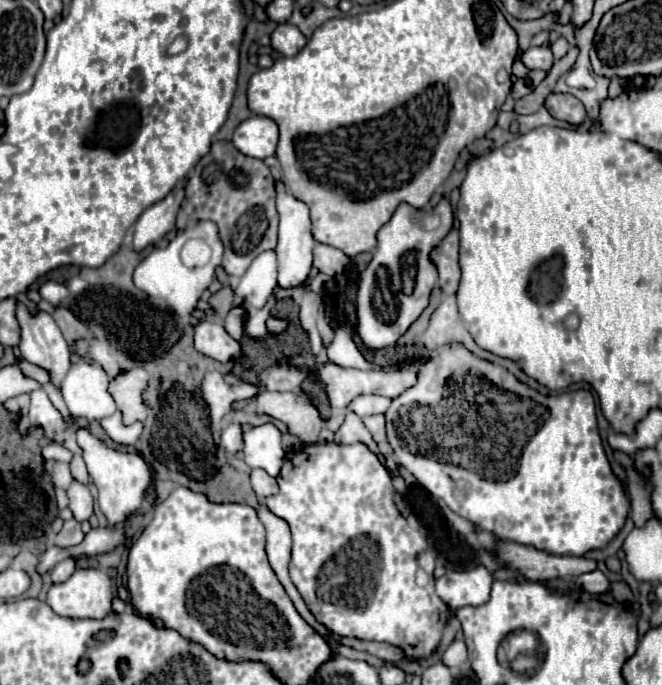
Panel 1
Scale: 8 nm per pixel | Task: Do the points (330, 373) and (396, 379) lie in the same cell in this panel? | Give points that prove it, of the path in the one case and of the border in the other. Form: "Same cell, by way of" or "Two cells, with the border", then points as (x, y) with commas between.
Same cell, by way of (363, 382)

